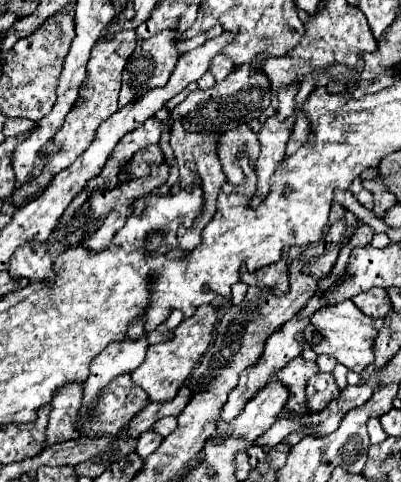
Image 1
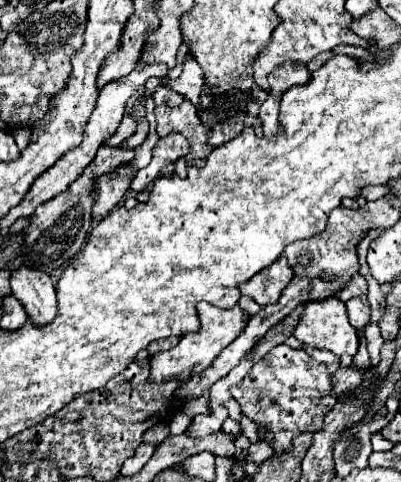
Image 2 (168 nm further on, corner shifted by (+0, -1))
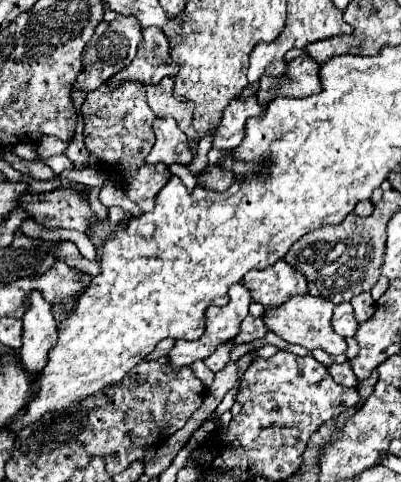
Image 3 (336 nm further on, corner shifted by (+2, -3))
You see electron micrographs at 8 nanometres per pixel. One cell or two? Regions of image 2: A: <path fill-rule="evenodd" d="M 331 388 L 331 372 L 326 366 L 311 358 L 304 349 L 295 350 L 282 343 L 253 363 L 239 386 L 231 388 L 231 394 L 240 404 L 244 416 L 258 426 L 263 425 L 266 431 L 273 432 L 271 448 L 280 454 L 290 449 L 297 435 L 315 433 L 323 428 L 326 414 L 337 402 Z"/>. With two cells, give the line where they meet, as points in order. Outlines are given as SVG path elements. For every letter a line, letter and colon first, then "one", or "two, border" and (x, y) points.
A: one

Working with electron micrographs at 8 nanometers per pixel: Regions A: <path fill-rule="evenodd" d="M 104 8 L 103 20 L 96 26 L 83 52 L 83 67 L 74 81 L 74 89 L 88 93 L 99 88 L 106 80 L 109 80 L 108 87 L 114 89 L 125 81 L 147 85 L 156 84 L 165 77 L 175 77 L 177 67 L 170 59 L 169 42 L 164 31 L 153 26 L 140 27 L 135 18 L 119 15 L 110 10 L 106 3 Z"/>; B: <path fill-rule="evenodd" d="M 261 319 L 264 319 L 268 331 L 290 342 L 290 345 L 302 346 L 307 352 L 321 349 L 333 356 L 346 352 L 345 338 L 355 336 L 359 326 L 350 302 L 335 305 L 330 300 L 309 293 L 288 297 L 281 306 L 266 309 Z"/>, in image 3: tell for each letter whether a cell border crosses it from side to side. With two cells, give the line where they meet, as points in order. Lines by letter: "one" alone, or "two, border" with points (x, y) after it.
A: two, border (144, 27), (141, 30), (141, 39), (131, 62), (113, 74), (109, 79)
B: two, border (335, 305), (331, 313), (330, 325), (344, 339)

